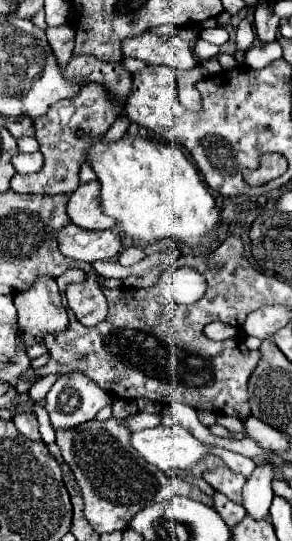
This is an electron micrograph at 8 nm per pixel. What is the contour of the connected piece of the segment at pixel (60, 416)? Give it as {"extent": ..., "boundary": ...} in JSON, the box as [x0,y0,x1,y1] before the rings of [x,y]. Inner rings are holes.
{"extent":[45,372,111,430],"boundary":[[[79,372],[59,378],[45,396],[45,410],[55,430],[69,430],[93,420],[107,404],[111,404],[111,396]]]}

